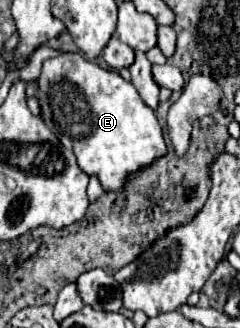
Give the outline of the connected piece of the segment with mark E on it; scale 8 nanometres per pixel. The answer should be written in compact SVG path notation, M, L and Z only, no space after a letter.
M64 52L44 62L42 74L38 78L38 102L42 106L44 124L60 138L64 148L76 154L78 166L86 174L98 176L106 192L124 190L132 174L152 166L158 158L166 156L168 152L162 126L156 120L156 112L142 102L136 88L130 82L126 82L118 72L104 70L96 62L86 60L82 54Z

